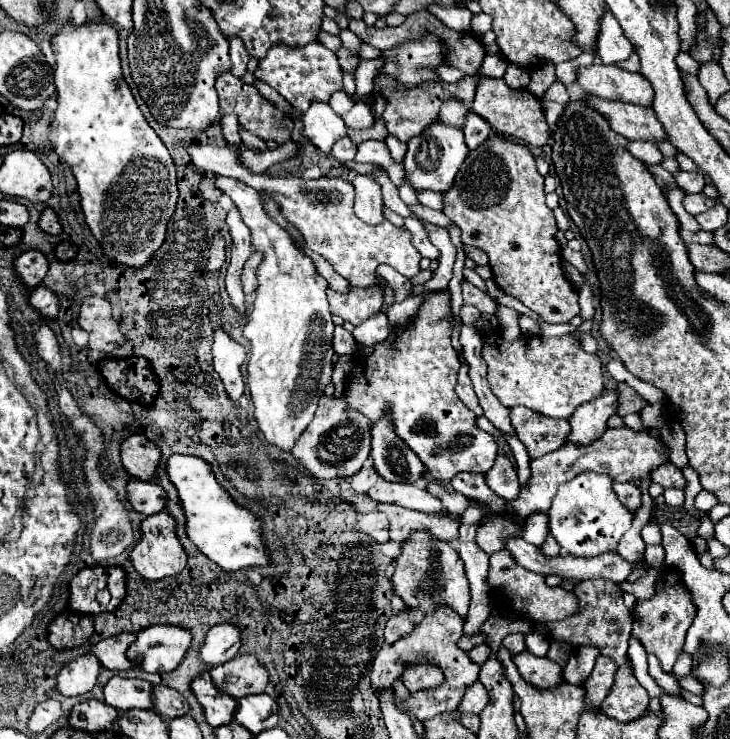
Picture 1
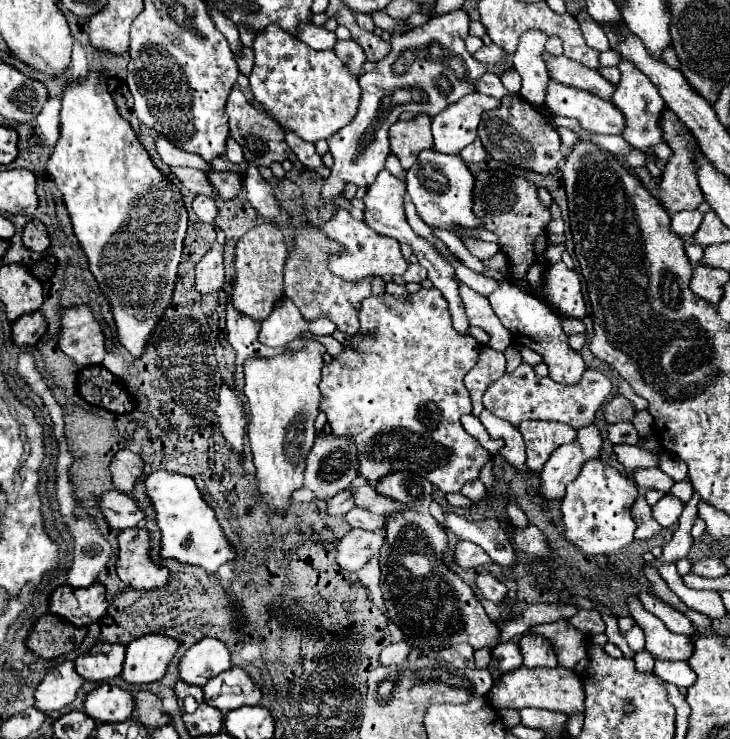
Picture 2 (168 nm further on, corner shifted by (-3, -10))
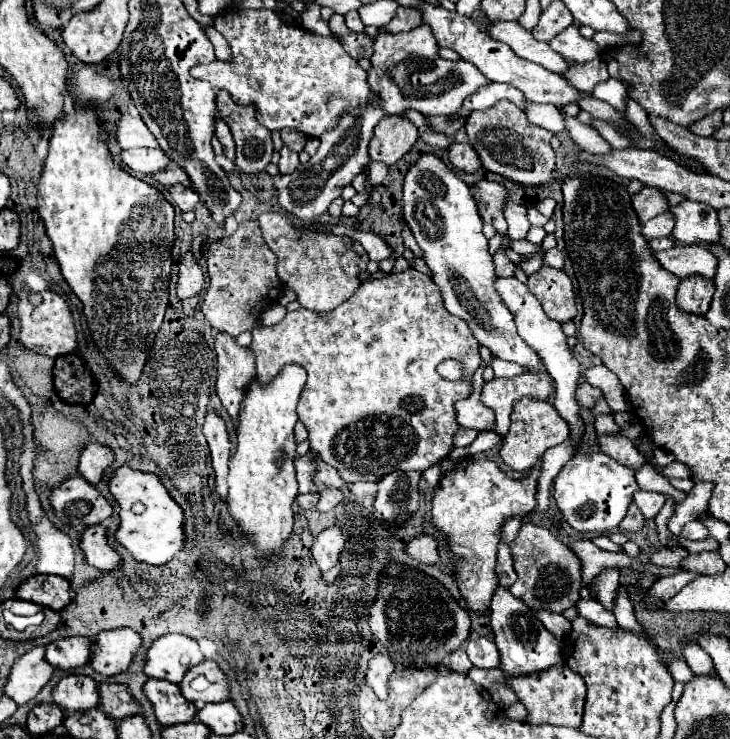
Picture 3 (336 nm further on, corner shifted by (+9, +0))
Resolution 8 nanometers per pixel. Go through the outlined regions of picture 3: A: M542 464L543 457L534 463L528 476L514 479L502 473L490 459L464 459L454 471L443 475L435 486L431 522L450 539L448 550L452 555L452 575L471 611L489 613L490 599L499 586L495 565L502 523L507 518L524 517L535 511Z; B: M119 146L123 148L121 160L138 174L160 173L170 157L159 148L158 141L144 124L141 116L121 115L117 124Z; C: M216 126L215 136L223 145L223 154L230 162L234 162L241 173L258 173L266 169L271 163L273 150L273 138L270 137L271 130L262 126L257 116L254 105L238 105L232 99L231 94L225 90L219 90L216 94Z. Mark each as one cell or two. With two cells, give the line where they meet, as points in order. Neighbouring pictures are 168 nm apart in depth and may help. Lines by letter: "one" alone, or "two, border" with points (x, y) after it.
A: one
B: two, border (158, 148), (145, 148), (143, 146), (123, 150)
C: two, border (217, 117), (226, 124), (231, 133), (234, 142), (235, 162)

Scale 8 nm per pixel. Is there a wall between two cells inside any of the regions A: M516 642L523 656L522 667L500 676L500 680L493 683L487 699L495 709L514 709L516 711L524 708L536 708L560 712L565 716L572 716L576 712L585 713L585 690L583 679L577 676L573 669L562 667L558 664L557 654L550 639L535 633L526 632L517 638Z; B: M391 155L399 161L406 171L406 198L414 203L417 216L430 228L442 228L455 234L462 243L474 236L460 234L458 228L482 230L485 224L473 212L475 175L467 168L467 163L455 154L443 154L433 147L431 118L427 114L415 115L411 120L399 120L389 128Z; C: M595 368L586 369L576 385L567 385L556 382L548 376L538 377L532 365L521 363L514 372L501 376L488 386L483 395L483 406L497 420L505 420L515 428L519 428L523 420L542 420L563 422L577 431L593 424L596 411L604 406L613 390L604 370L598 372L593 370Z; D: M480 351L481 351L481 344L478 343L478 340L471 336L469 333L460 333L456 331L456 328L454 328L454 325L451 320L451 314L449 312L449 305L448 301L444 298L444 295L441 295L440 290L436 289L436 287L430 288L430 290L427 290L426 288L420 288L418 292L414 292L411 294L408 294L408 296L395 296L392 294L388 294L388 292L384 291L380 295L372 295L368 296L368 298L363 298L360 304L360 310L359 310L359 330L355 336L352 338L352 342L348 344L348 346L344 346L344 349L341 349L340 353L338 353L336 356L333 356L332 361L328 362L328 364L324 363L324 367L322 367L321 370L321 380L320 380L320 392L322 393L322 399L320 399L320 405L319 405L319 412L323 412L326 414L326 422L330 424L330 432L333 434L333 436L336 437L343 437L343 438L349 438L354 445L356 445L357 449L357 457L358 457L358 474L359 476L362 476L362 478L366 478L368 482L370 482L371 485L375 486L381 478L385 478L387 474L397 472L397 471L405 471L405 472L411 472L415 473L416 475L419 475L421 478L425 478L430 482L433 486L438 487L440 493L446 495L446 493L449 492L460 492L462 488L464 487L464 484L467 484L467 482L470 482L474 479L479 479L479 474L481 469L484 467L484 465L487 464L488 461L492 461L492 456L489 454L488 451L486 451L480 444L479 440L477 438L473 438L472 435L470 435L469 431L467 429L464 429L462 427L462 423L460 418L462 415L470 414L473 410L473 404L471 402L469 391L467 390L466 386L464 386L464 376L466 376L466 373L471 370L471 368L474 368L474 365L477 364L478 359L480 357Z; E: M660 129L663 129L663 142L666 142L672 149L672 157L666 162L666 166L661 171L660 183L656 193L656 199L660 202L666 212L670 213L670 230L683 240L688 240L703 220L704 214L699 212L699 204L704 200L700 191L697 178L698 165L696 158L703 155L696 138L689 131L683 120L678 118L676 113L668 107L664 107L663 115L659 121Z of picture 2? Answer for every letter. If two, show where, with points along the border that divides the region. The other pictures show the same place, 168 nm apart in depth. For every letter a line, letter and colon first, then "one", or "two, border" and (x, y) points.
A: two, border (559, 665), (555, 667), (532, 668), (522, 666)
B: two, border (433, 148), (424, 149), (407, 171)
C: one
D: one
E: two, border (697, 209), (684, 209), (670, 215)

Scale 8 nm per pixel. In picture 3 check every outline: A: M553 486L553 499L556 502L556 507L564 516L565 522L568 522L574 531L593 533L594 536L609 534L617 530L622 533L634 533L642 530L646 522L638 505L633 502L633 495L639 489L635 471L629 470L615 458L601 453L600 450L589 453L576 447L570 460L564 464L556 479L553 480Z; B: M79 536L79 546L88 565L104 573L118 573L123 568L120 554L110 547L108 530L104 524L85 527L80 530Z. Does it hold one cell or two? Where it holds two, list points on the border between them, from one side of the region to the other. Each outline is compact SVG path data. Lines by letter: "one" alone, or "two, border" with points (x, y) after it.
A: two, border (632, 502), (629, 504), (625, 516), (619, 522), (618, 529)
B: one

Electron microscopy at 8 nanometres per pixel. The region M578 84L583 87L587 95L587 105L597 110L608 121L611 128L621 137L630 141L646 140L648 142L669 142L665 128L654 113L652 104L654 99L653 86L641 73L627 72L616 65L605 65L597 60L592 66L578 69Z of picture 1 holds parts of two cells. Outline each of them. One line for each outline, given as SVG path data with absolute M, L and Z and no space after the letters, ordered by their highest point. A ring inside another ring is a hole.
M599 60L592 66L578 69L576 82L587 96L644 107L652 107L653 104L653 86L643 74L627 72L616 65L605 65Z
M587 96L587 105L597 110L621 137L630 141L669 142L669 135L666 135L665 128L658 122L653 107L610 102L597 96Z

